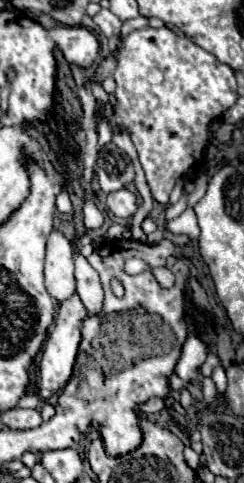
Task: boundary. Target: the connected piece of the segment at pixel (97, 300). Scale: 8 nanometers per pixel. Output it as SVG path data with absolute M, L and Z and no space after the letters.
M74 249L74 261L76 261L76 285L78 285L78 297L84 303L88 313L98 313L102 309L102 285L92 269L92 265L86 261L86 257Z

